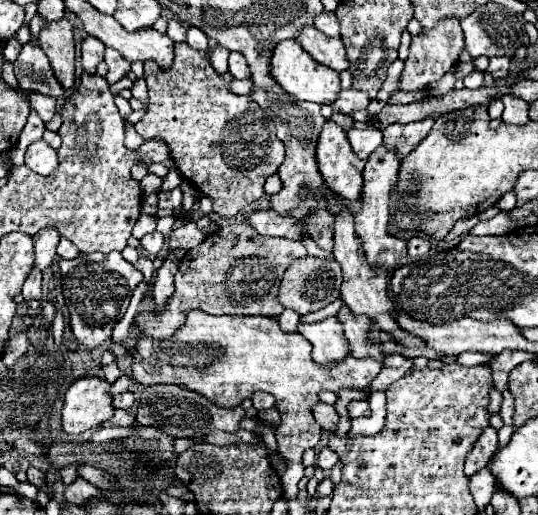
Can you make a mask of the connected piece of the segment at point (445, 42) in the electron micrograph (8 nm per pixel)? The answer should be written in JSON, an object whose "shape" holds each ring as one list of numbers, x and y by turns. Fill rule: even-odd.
{"shape":[[446,18,430,30,424,28,410,42,410,54,404,60,404,72,398,80,398,90,402,90,402,92,424,92,434,82,438,82,458,62,462,48,464,48,464,34,462,34,458,18]]}

